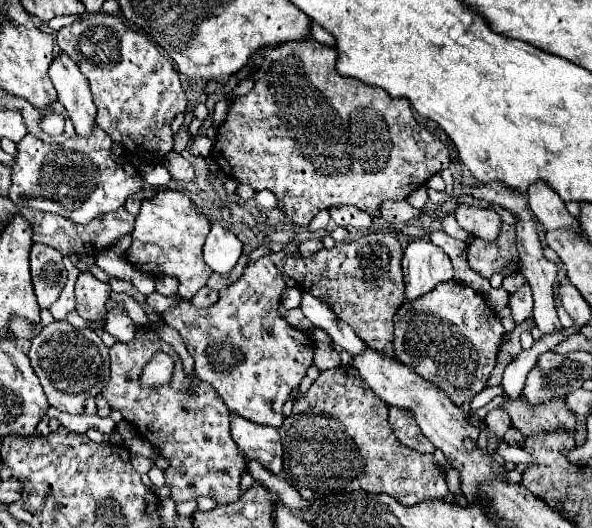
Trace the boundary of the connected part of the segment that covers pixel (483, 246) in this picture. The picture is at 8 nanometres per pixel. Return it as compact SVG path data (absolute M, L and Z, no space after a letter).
M504 224L500 236L494 242L474 238L468 244L468 266L484 278L490 278L496 272L504 276L516 274L518 272L516 230Z

